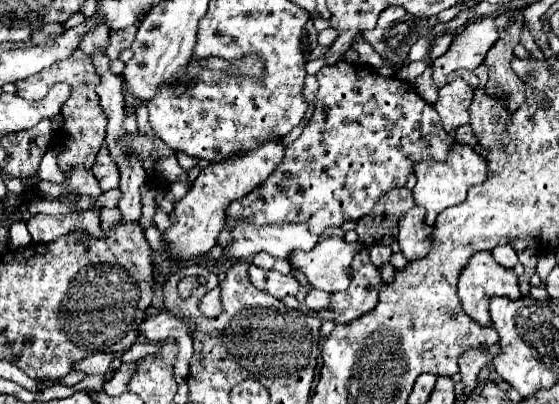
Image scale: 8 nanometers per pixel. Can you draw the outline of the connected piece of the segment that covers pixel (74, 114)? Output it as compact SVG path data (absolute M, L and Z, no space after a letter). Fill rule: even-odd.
M74 50L66 60L54 62L50 68L42 70L40 74L34 74L26 80L18 80L16 88L18 88L18 96L24 96L26 100L40 100L46 96L46 92L52 88L54 82L64 82L64 80L72 86L72 94L66 100L66 104L62 106L62 114L68 120L58 134L60 140L56 140L56 136L54 136L54 144L62 146L62 152L58 156L58 166L66 174L72 166L92 168L94 158L106 138L106 116L102 116L102 106L98 104L98 94L96 94L98 74L92 64L92 58L88 54L84 54L82 50ZM64 134L66 134L66 144L64 144Z

